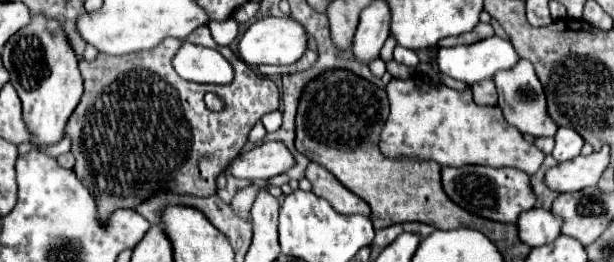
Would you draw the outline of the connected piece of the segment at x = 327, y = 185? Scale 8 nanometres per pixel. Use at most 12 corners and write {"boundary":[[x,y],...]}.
{"boundary":[[310,163],[306,179],[342,215],[370,207],[328,169]]}

